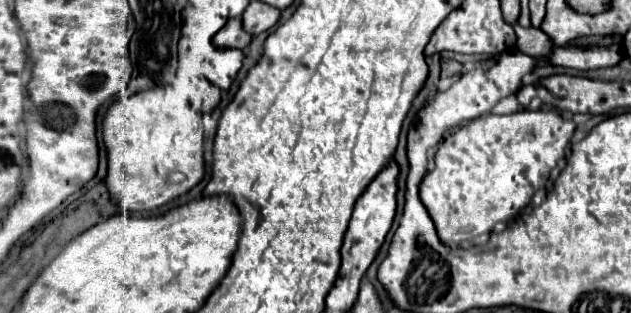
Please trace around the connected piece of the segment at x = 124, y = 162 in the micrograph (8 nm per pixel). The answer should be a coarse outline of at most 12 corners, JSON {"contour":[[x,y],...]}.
{"contour":[[172,85],[104,117],[106,185],[150,211],[200,183],[202,113]]}

